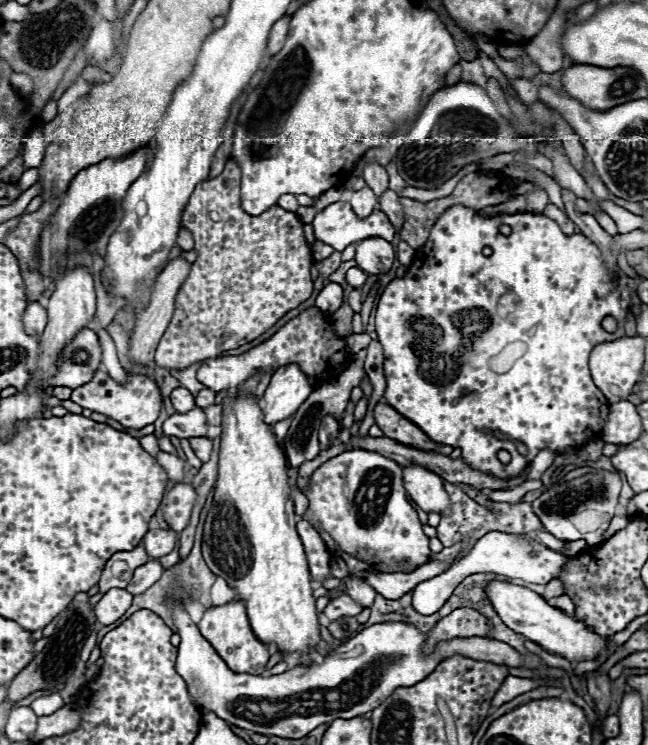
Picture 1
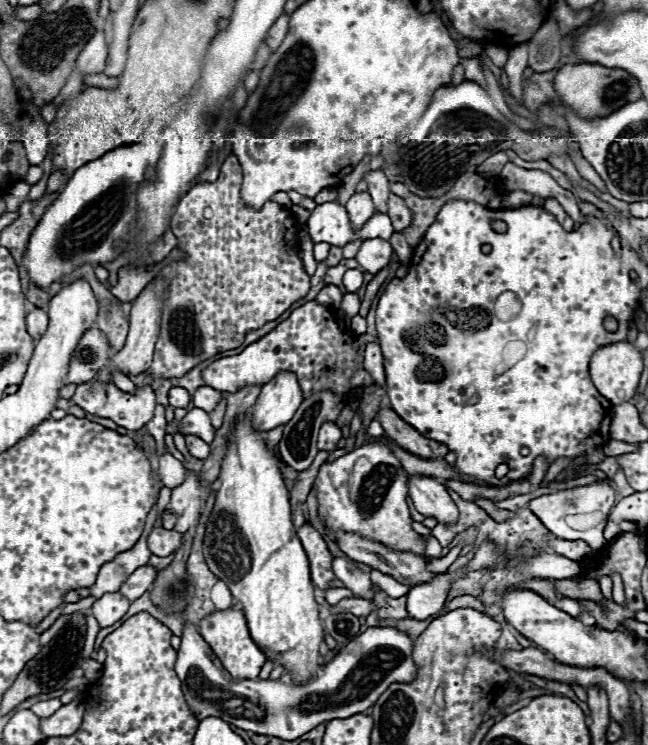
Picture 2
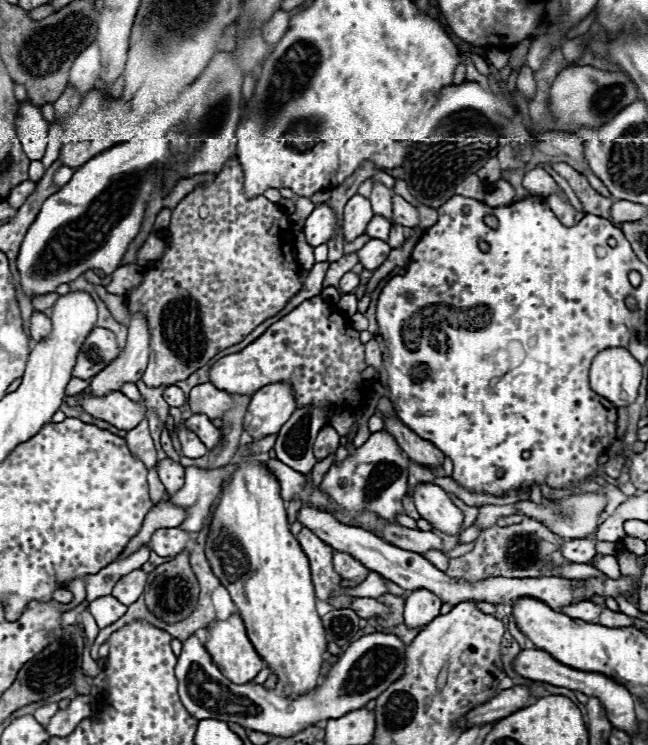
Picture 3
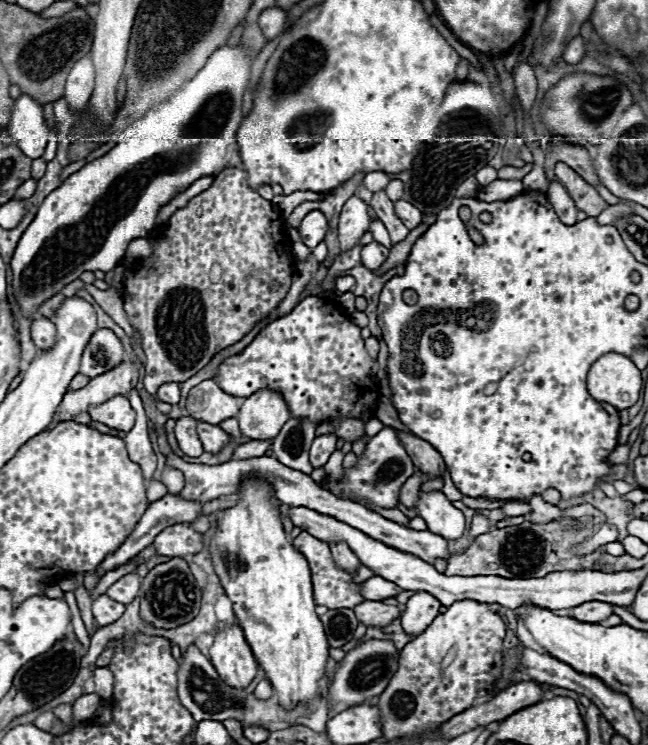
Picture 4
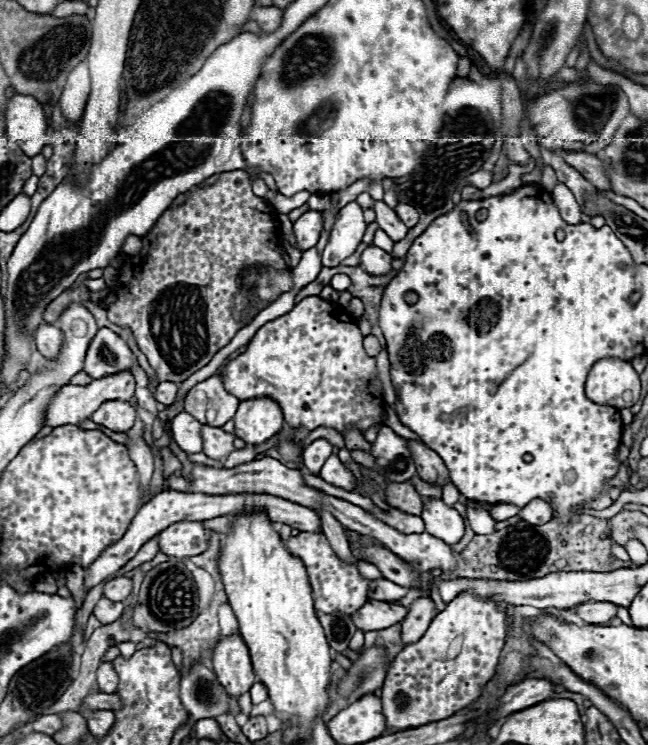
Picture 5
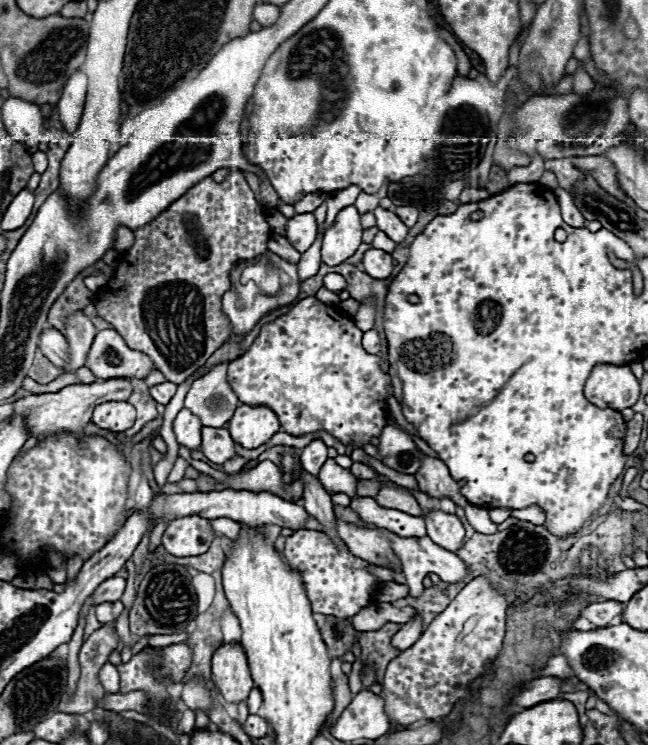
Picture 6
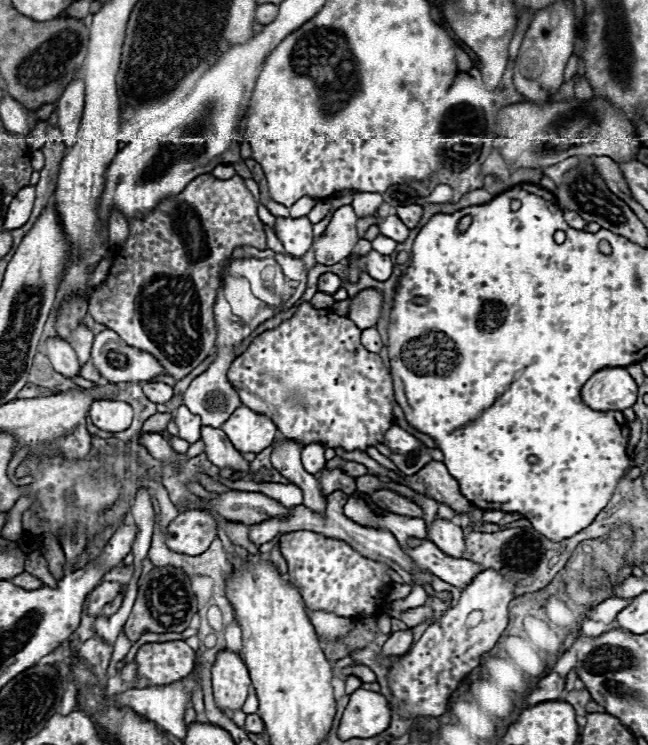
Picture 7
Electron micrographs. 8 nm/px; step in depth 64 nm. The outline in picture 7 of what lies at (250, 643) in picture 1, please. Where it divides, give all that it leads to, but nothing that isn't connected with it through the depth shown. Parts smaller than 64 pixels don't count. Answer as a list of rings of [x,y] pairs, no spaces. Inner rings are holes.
[[[230,650],[218,652],[216,662],[212,666],[212,674],[214,674],[214,698],[218,708],[224,712],[242,708],[248,696],[250,676],[240,654],[234,654]]]

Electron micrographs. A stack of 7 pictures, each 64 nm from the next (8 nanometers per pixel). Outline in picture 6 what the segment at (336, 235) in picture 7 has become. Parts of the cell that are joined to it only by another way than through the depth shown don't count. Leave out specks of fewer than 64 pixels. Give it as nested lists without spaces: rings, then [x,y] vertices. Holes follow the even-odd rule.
[[[346,206],[338,212],[334,224],[326,230],[322,240],[322,262],[338,266],[350,258],[362,242],[362,224],[356,206]]]

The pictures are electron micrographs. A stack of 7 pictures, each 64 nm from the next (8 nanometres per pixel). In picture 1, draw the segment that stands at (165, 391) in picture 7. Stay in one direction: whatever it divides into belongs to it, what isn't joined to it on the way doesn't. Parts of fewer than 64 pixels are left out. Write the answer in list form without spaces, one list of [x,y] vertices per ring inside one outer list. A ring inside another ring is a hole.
[[[176,388],[170,394],[170,400],[172,400],[172,404],[174,404],[174,408],[176,408],[178,414],[184,414],[184,412],[190,412],[192,408],[196,408],[194,396],[186,388]]]

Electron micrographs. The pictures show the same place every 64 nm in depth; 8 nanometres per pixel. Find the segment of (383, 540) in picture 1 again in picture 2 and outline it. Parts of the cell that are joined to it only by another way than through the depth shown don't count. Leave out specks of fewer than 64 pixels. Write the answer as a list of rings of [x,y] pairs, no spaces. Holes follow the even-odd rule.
[[[370,444],[356,448],[354,452],[320,466],[314,482],[318,514],[332,532],[356,532],[368,540],[384,544],[386,548],[424,556],[426,542],[418,532],[414,532],[414,520],[406,504],[406,476],[408,474],[388,446]]]

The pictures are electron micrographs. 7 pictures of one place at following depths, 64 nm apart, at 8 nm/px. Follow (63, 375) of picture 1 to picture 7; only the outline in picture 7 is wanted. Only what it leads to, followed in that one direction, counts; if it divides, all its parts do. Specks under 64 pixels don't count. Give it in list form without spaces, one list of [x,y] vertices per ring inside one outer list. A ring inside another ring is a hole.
[[[102,330],[100,334],[96,334],[90,360],[100,372],[100,376],[106,378],[108,382],[146,382],[152,376],[164,374],[164,368],[158,364],[158,360],[152,354],[124,344],[124,340],[120,340],[120,336],[116,336],[116,332],[112,330]]]

